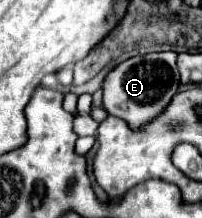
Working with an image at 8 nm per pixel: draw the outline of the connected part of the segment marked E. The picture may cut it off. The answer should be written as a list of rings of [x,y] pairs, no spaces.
[[[155,52],[155,54],[145,54],[145,56],[133,56],[121,64],[117,64],[103,82],[103,106],[127,124],[131,128],[139,128],[153,116],[161,114],[165,110],[165,104],[175,96],[179,90],[179,80],[177,80],[177,66],[175,66],[175,52]]]

